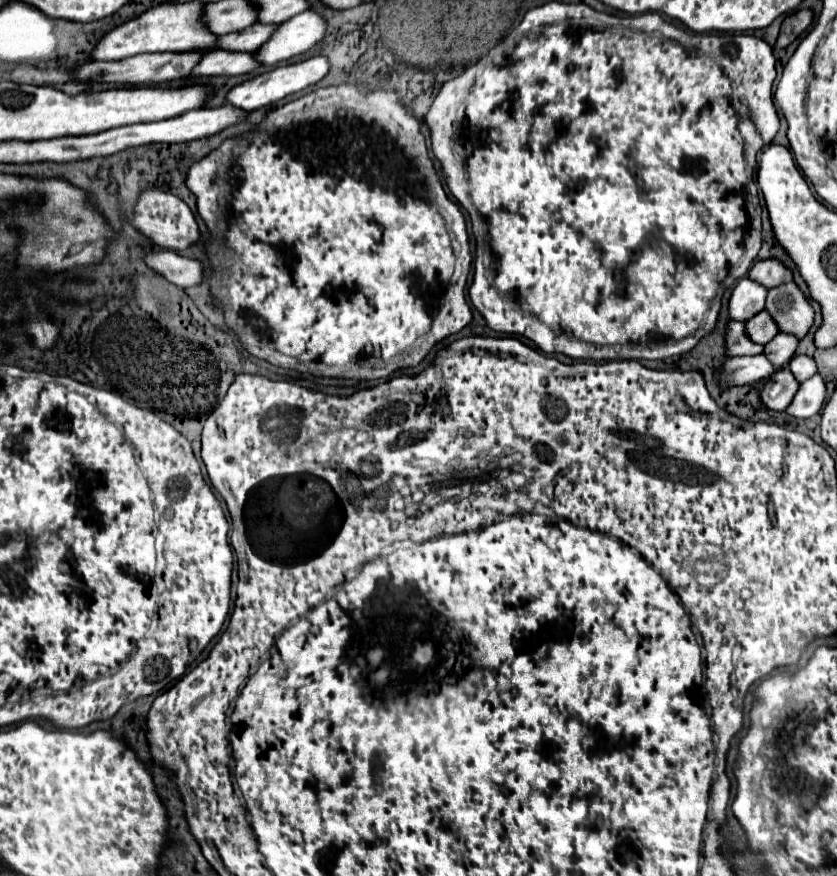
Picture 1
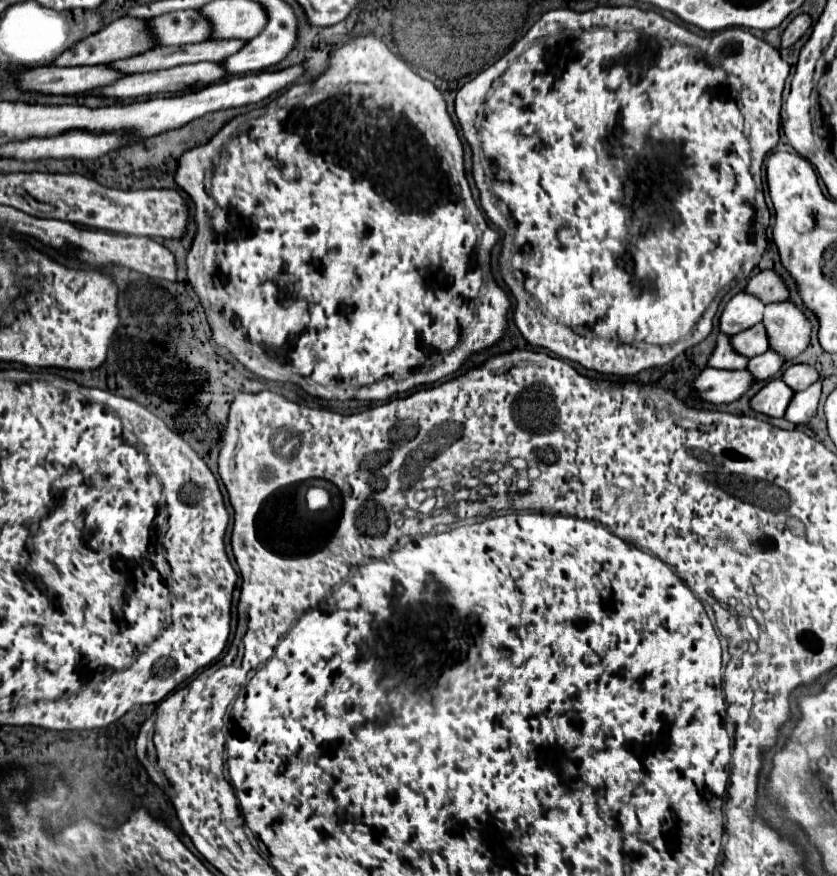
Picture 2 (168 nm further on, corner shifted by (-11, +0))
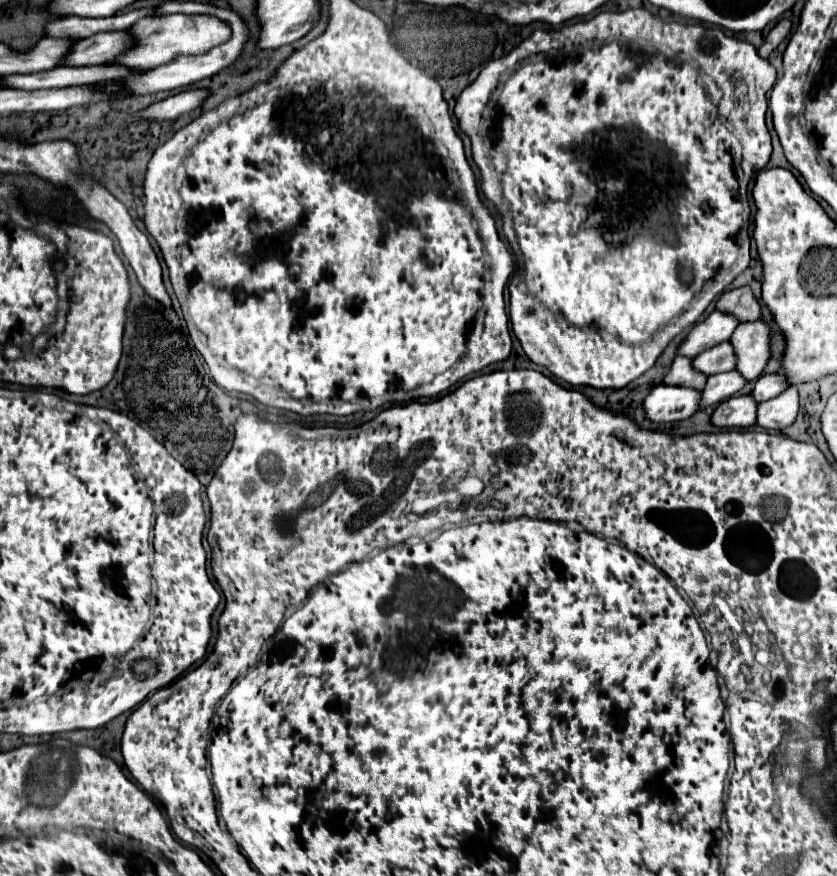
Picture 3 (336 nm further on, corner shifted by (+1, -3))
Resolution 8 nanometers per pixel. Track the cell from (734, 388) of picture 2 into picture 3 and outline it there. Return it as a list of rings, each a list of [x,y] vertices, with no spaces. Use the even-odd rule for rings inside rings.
[[[658,385],[644,401],[646,415],[656,423],[682,421],[700,411],[702,391],[682,385]]]

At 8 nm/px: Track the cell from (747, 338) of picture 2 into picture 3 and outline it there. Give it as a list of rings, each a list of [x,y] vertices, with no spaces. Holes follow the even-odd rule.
[[[724,341],[708,351],[702,351],[698,357],[694,357],[694,367],[706,375],[732,371],[736,367],[736,353],[732,343]]]

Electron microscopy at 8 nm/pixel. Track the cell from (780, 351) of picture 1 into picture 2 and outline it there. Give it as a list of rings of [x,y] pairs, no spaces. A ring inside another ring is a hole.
[[[768,350],[760,356],[750,358],[746,370],[752,372],[752,376],[756,376],[756,382],[764,382],[764,380],[772,378],[774,374],[778,374],[782,370],[782,366],[784,366],[784,358],[772,350]]]

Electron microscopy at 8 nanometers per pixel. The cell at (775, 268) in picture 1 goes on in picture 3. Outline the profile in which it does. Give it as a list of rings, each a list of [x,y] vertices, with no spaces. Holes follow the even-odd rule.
[[[748,285],[722,293],[716,303],[716,309],[728,311],[730,315],[736,315],[740,321],[752,321],[760,317],[760,303]]]

